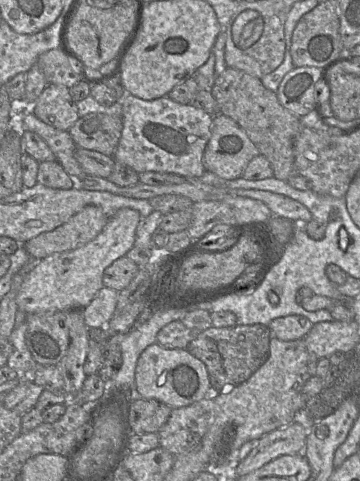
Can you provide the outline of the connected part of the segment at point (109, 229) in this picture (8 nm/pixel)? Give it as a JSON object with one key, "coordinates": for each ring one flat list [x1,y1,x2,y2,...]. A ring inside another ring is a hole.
{"coordinates":[[119,209,109,218,102,231,90,242,74,250,53,253,38,260,27,274,16,296,18,310,26,314,39,312,67,312,85,308,103,286,104,270,134,246,137,225,141,219,138,211]]}

